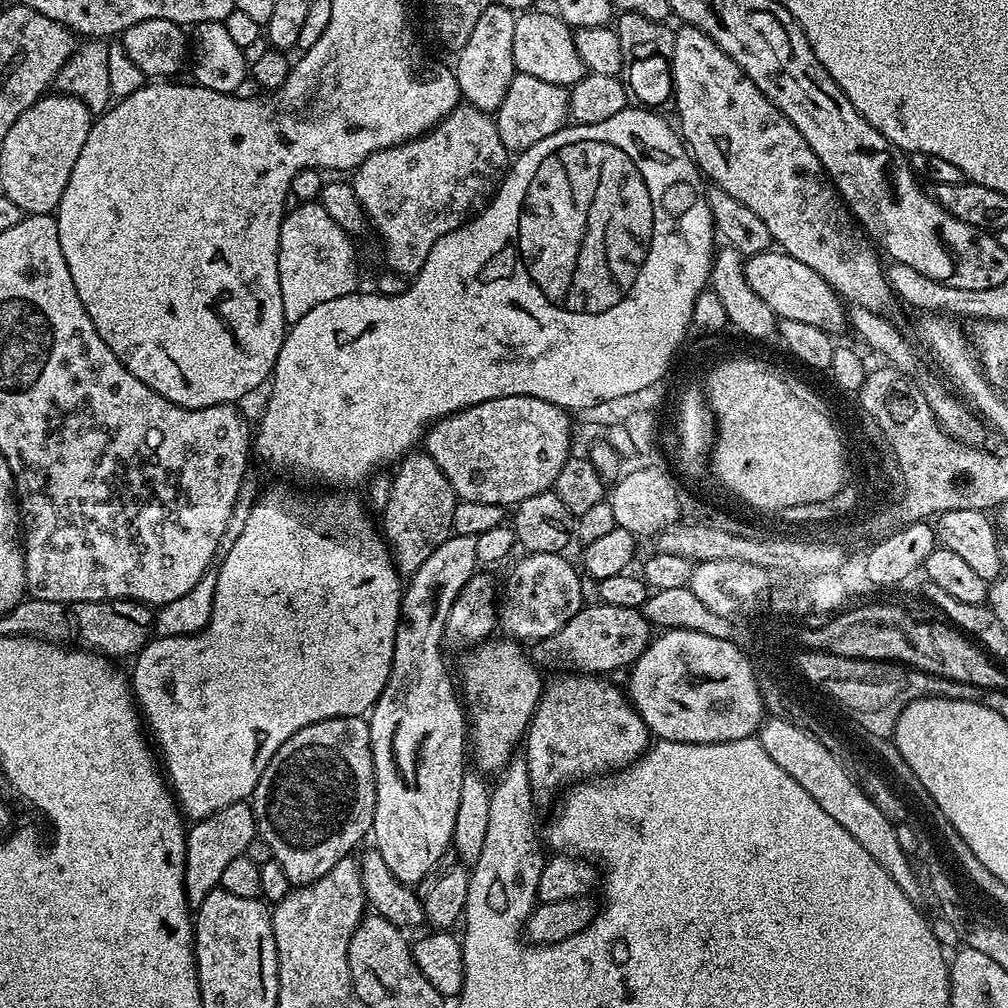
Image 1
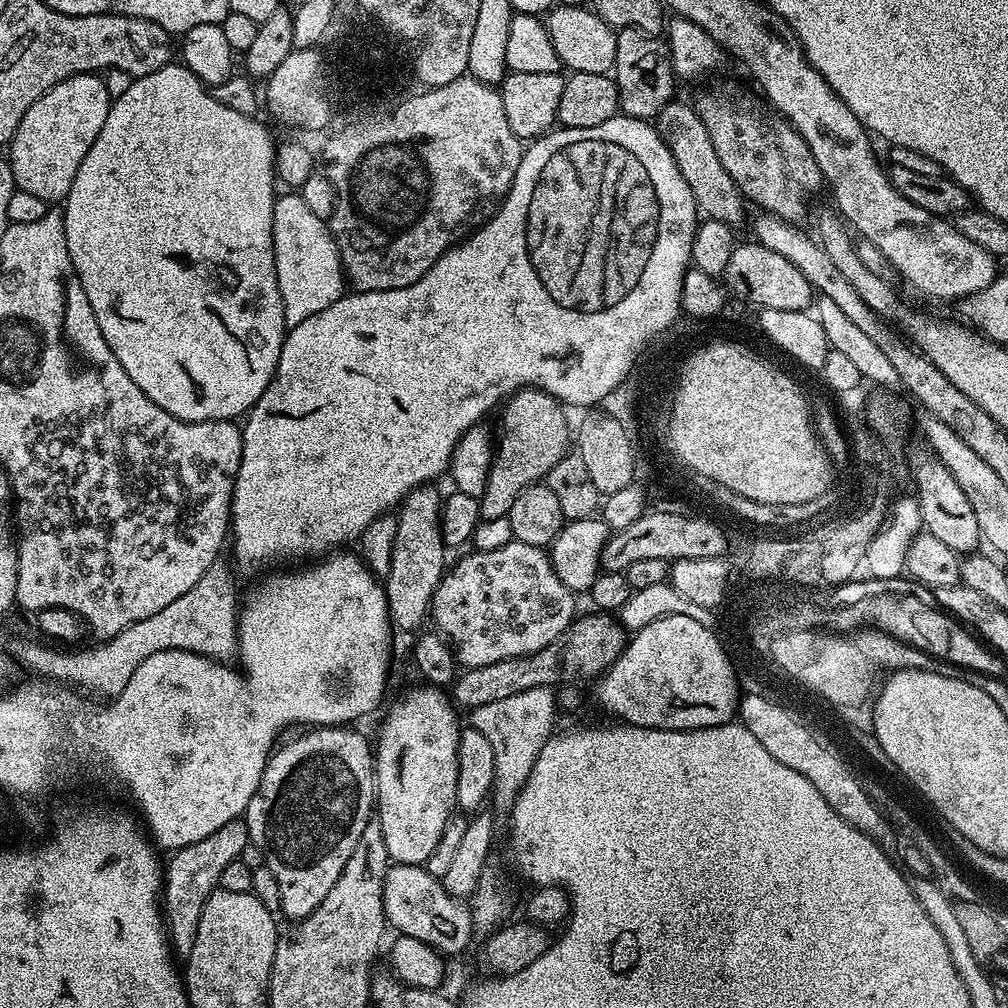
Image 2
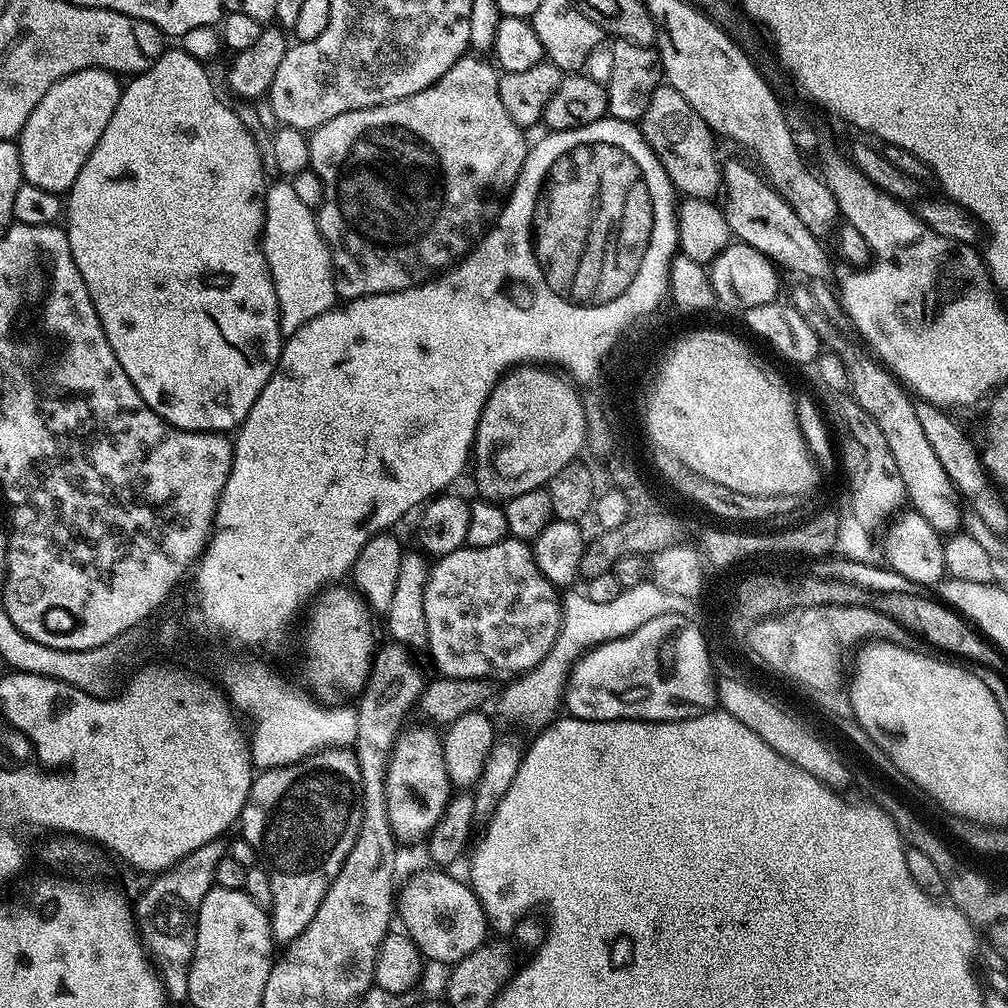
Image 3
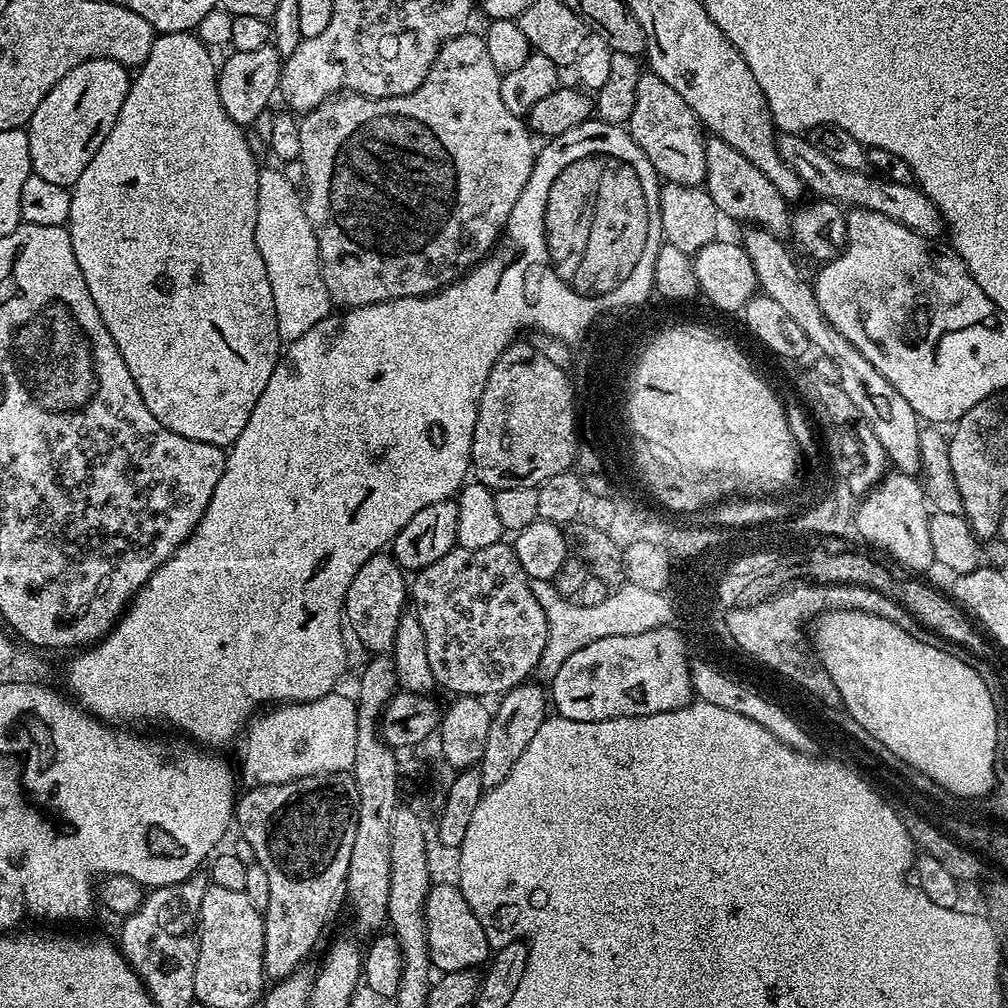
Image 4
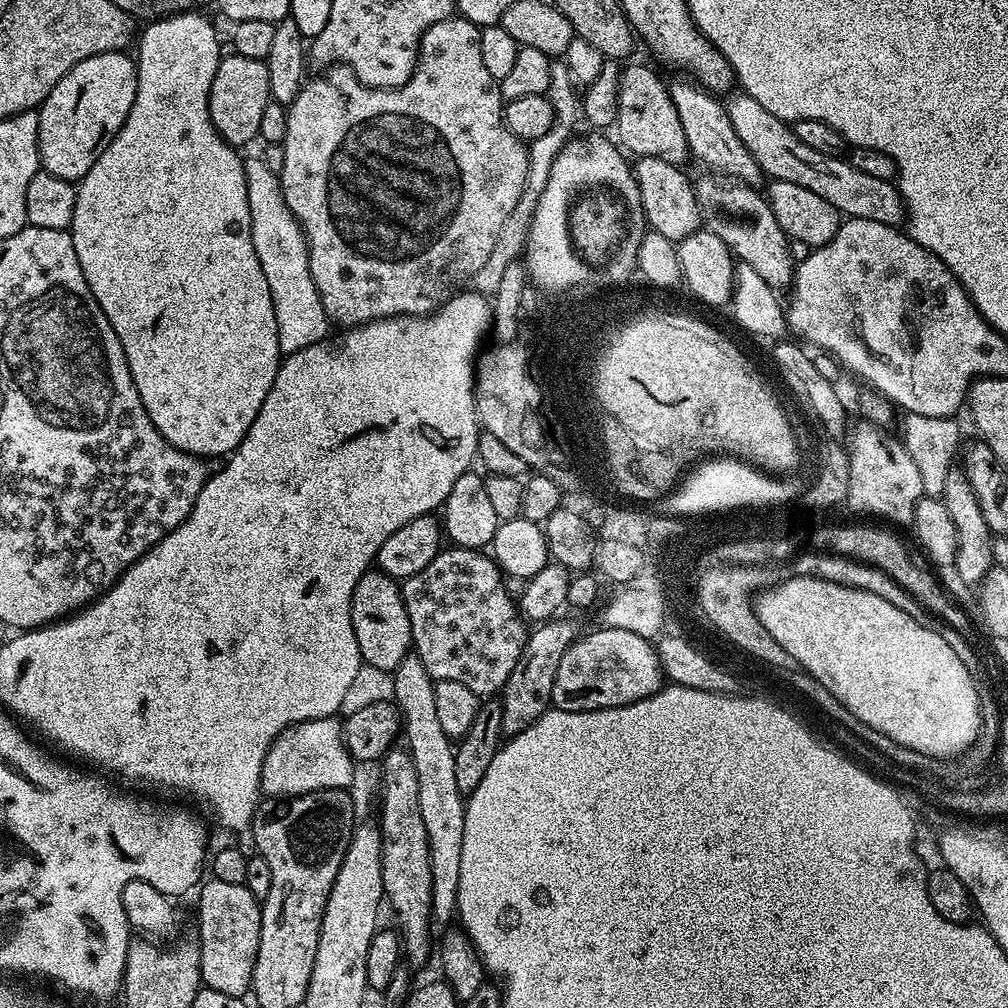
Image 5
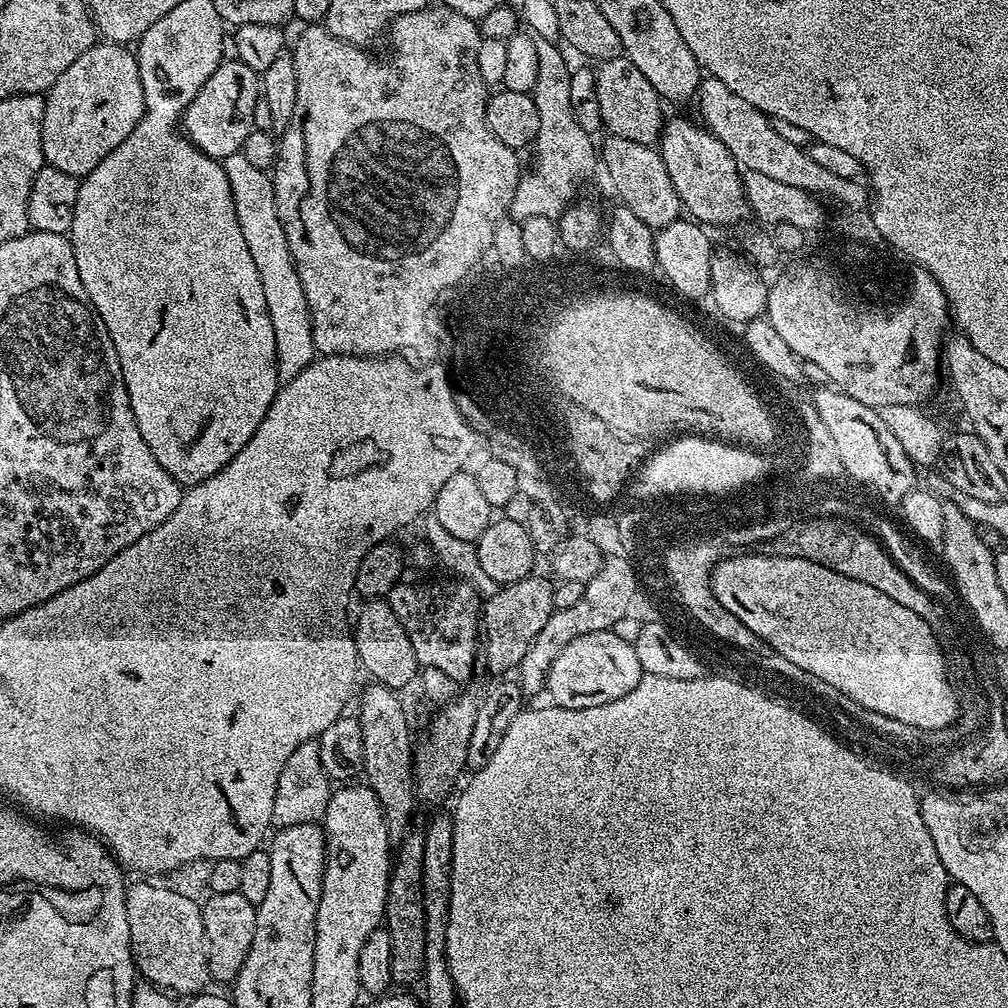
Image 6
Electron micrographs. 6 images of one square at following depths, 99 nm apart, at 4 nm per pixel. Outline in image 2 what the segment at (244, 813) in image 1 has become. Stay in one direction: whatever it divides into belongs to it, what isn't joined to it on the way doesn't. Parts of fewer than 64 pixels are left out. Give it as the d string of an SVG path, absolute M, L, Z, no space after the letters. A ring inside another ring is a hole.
M238 819L226 822L226 826L214 830L214 834L185 848L175 849L169 855L172 857L166 860L162 872L162 915L168 939L177 957L186 958L190 954L198 934L198 918L202 918L202 906L210 894L220 887L222 870L226 870L230 862L241 859L249 848L247 823Z

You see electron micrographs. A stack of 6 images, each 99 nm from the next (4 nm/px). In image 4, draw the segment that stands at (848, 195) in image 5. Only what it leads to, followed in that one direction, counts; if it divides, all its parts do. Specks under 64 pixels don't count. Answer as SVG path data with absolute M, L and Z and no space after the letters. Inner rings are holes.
M785 133L779 139L780 153L783 160L787 162L795 173L805 183L805 187L817 197L833 201L841 206L847 206L849 209L854 208L869 208L871 212L878 212L886 214L890 218L894 218L896 222L902 226L906 226L910 230L914 230L914 234L922 234L931 240L940 240L946 232L946 225L944 222L944 214L938 206L934 206L934 202L930 199L920 187L916 184L903 184L902 182L890 182L885 180L879 174L871 174L867 171L855 172L854 170L846 170L842 166L838 166L838 162L831 162L830 158L826 156L825 152L820 149L817 143L811 139L806 140L807 137L799 133Z

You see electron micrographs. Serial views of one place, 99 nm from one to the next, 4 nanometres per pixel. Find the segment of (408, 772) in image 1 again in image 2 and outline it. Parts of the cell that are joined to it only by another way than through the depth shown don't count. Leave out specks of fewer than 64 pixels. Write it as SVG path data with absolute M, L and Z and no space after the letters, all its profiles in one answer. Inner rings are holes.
M423 686L424 688L412 688L392 709L388 712L388 717L384 720L384 725L380 728L380 737L374 740L374 775L376 778L376 803L378 809L378 819L382 826L382 836L386 838L386 848L389 857L397 864L425 865L427 860L438 845L438 840L442 838L443 827L447 820L454 814L456 808L456 787L458 786L458 746L462 731L462 724L456 721L457 709L450 699L447 691L436 686Z

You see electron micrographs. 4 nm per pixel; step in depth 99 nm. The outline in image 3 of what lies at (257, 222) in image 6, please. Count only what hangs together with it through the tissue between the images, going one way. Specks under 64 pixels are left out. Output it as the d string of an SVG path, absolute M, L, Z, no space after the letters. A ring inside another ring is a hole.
M280 182L284 184L272 184L267 185L264 193L264 230L262 233L262 247L264 250L264 257L268 263L268 269L272 275L272 281L274 282L274 290L276 291L276 297L280 303L280 331L285 337L292 336L297 332L302 325L306 322L310 322L318 314L328 312L337 303L338 297L336 295L336 277L334 275L334 269L332 266L332 253L328 251L328 244L322 238L320 228L316 225L316 212L313 209L308 209L308 204L302 197L296 193L295 183L292 182Z

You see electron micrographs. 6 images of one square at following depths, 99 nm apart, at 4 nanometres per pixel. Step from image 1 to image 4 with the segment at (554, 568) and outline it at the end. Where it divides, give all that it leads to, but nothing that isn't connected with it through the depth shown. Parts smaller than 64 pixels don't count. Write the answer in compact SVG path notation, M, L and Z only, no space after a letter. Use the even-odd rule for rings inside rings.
M511 543L482 546L482 550L457 546L413 576L416 577L410 580L410 604L416 607L413 609L418 622L422 622L430 670L434 670L434 678L441 689L444 687L457 697L496 698L525 683L535 673L546 646L548 623L538 598L534 596L532 581L522 570L522 562L518 562L516 549Z

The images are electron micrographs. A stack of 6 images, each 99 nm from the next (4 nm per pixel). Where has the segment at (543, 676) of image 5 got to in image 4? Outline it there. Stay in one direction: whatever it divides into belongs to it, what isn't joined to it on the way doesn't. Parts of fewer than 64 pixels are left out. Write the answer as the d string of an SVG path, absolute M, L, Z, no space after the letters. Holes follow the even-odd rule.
M525 682L514 686L510 691L503 693L499 697L498 703L494 711L491 713L492 721L489 726L489 734L486 737L486 746L482 750L482 758L478 765L481 774L482 786L487 790L498 786L498 782L502 782L502 778L506 778L506 774L510 774L510 769L518 763L518 758L522 758L522 754L526 751L526 746L533 741L534 734L537 733L538 728L542 726L544 720L550 712L550 700L544 692L539 688L539 683Z

